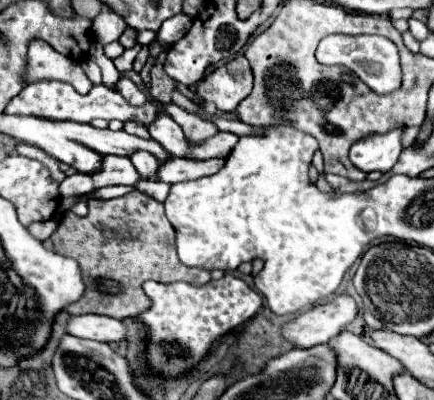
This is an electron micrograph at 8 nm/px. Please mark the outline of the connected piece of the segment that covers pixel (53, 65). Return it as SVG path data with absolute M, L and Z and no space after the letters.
M33 38L27 44L27 64L23 78L25 84L35 80L61 80L71 84L81 94L87 94L93 86L78 62L63 56L51 44L39 38Z

